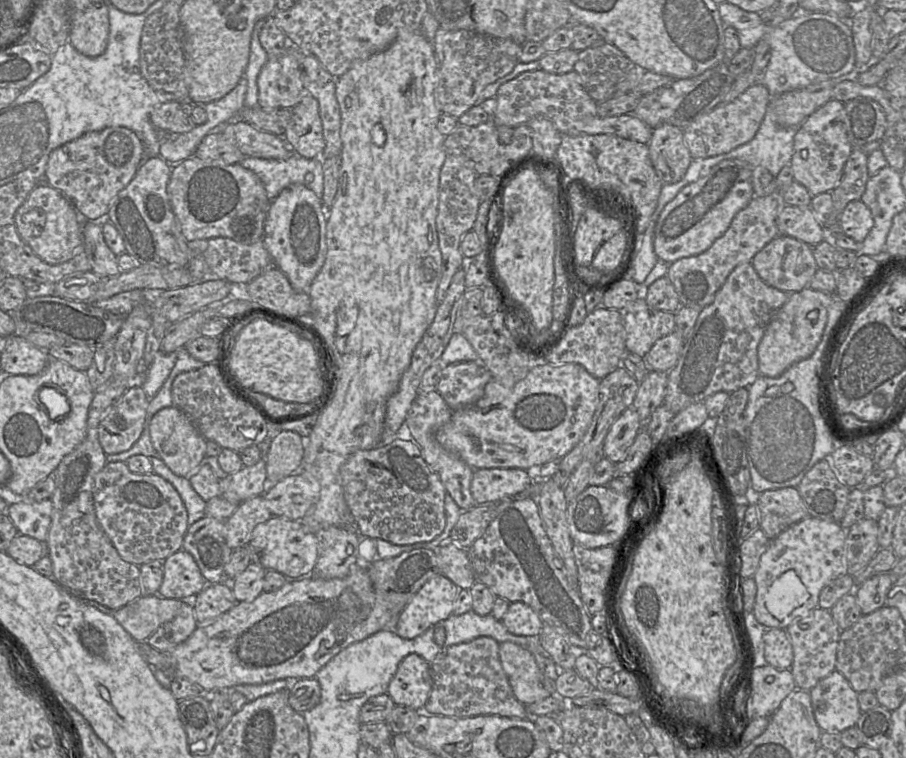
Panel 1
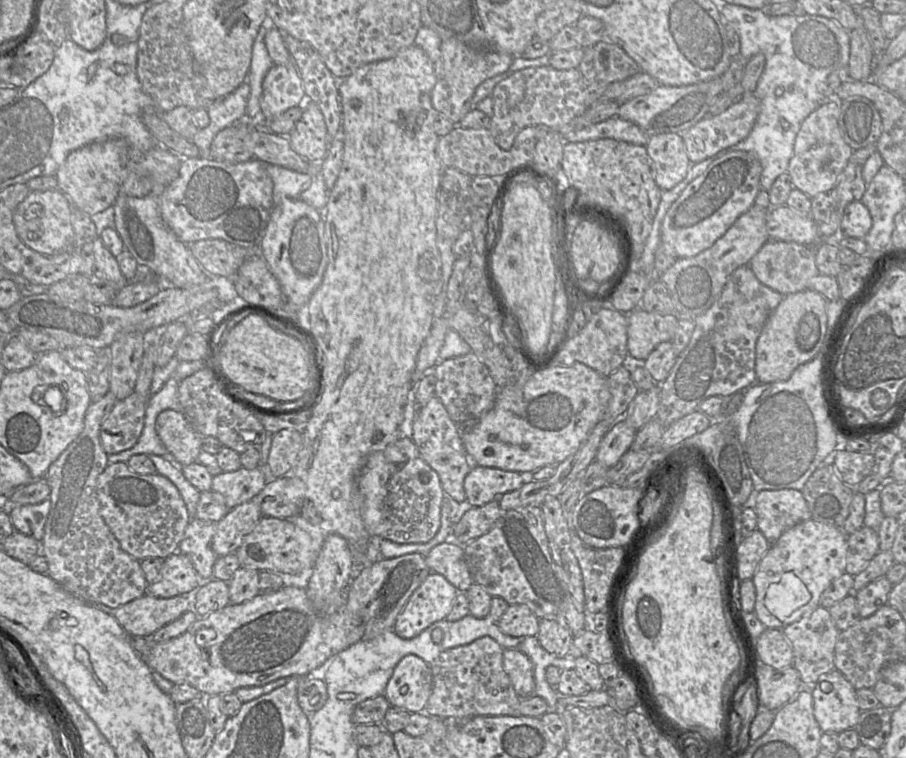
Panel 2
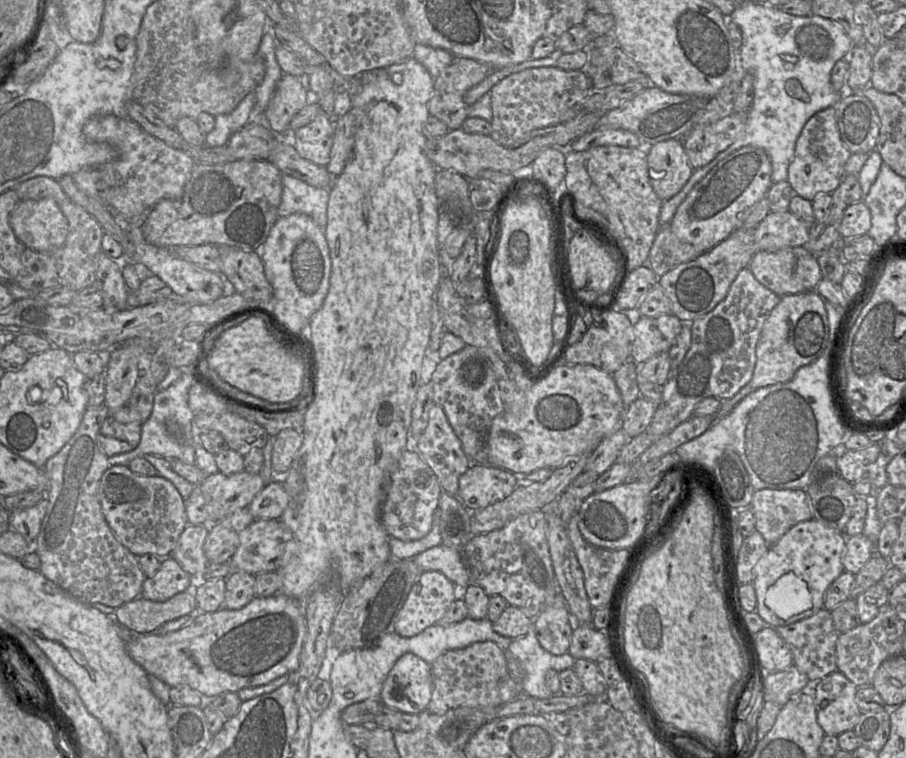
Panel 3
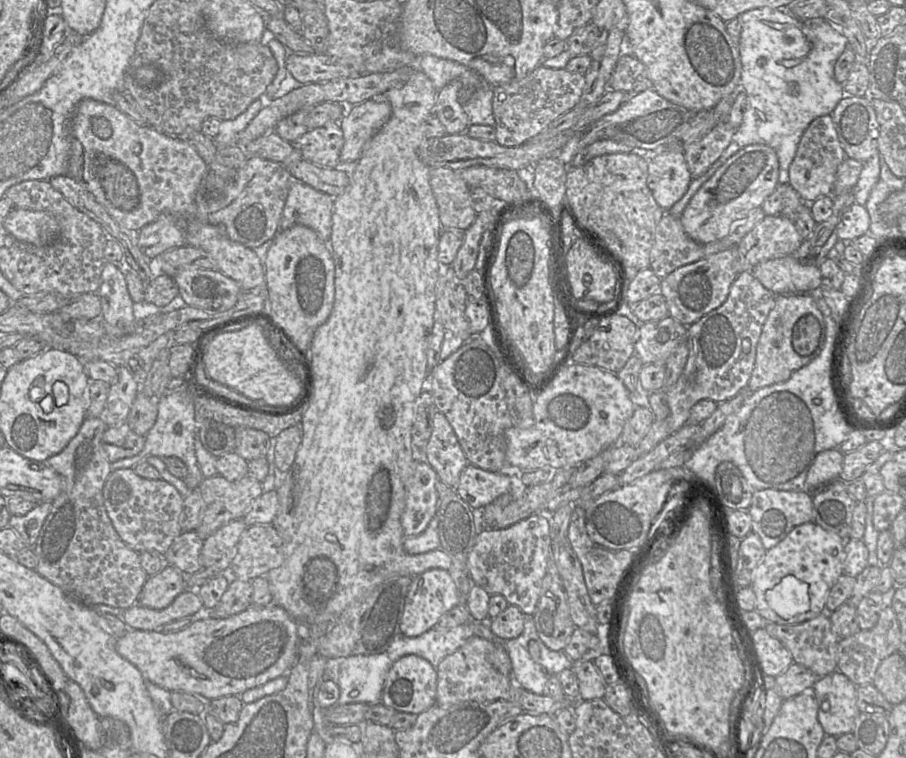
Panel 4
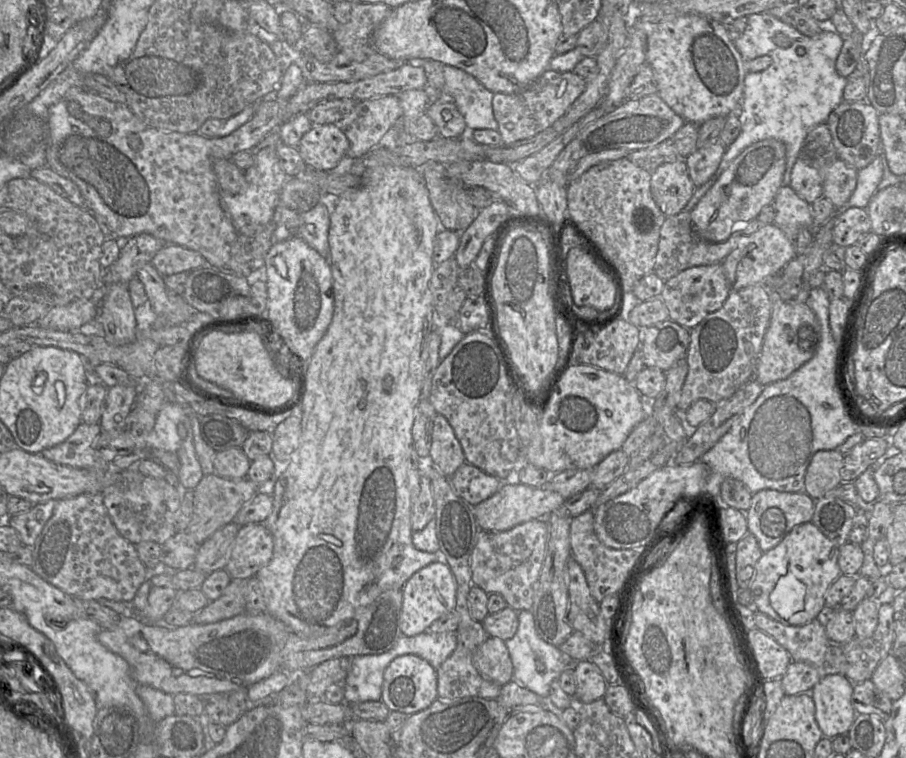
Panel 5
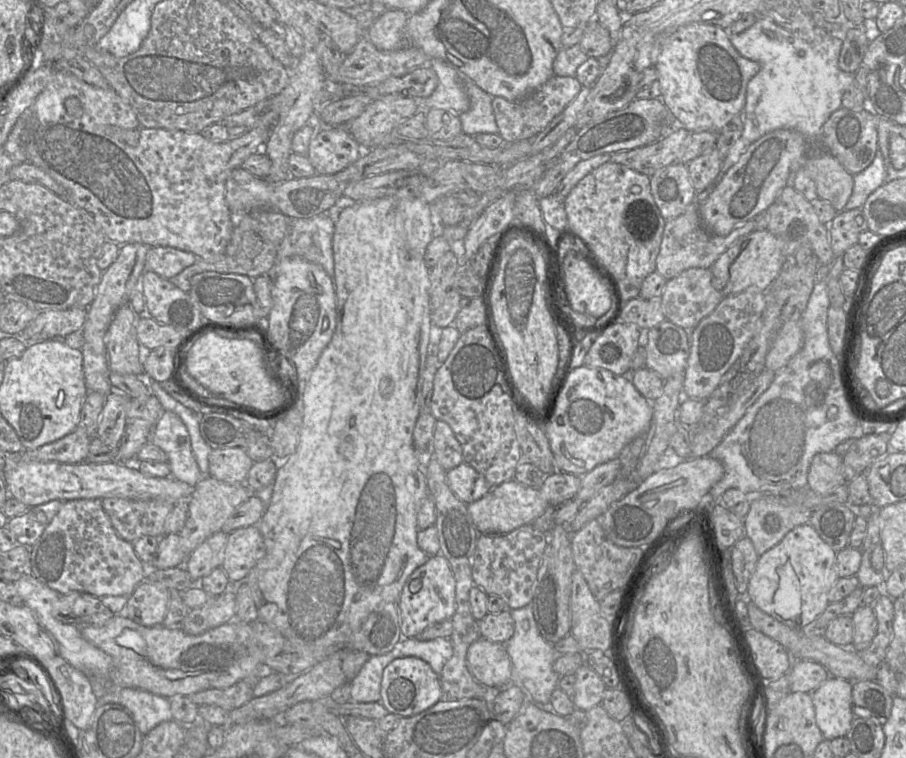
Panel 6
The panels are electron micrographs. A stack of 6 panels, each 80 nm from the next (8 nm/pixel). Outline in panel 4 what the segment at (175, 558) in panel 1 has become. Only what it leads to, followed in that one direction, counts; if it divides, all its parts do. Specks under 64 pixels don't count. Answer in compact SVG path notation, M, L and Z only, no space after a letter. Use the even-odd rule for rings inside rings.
M165 563L161 572L147 578L136 604L162 610L167 608L185 589L185 575Z

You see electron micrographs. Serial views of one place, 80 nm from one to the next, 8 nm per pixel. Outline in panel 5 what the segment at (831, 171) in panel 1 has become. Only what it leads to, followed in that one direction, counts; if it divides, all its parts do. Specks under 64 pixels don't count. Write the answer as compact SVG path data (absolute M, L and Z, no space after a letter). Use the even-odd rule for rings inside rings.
M827 124L817 125L805 138L792 169L790 187L809 204L824 197L825 170L837 158Z

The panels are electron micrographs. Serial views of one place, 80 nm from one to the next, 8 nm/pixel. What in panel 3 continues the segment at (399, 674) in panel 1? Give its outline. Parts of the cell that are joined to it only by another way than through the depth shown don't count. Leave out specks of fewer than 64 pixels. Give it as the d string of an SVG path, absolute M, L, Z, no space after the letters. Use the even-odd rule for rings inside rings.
M413 653L402 655L394 664L380 692L380 701L402 713L419 714L427 709L433 690L431 665Z

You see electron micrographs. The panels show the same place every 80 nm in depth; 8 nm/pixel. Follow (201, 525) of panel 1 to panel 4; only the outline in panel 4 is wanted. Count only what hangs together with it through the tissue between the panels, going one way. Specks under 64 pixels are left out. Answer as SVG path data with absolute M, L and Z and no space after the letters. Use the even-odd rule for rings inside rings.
M196 531L182 532L165 554L163 559L166 564L175 567L184 575L191 575L202 568L201 550L204 540Z

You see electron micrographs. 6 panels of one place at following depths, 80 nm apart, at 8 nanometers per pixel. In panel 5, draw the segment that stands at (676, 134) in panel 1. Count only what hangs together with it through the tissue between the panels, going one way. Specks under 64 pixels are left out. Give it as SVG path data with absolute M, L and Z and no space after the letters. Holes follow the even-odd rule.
M686 160L660 165L651 174L650 187L653 199L665 216L682 212L696 189Z

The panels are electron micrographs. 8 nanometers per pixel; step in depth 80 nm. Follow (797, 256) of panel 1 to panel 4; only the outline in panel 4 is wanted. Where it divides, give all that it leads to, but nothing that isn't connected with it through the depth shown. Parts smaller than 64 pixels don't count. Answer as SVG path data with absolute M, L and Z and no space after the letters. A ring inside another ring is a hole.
M793 255L761 262L752 274L773 294L810 293L822 286L819 266L802 265Z

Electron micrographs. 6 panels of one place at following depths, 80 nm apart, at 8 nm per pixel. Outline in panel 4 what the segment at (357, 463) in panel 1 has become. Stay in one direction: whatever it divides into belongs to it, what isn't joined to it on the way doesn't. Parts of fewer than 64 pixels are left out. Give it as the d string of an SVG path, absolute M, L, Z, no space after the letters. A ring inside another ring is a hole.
M415 461L415 471L407 482L405 508L400 519L406 537L423 533L436 515L438 480L437 473L428 462Z

